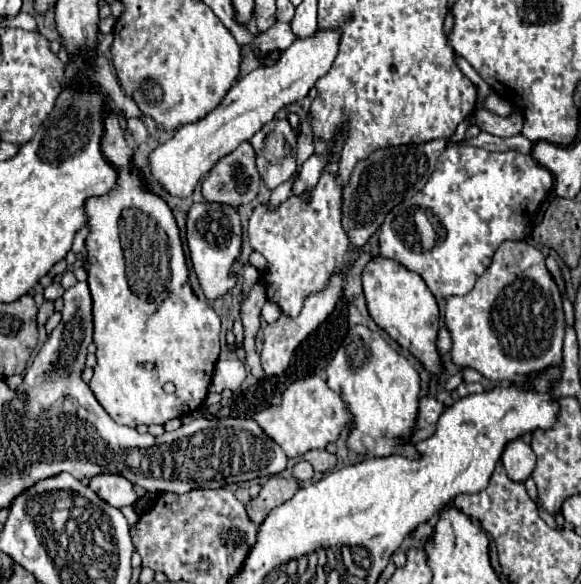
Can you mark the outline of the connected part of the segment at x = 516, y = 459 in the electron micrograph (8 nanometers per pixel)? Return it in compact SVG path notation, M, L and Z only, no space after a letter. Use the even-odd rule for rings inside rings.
M512 440L504 454L502 454L502 464L506 468L508 478L512 478L512 482L526 482L536 466L536 456L532 452L532 448L522 440Z

